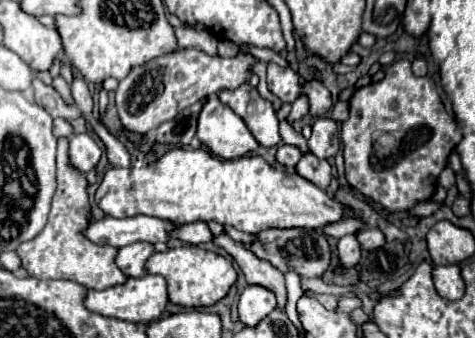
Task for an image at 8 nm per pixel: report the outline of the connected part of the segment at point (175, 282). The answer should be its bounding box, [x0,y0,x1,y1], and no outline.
[146,245,236,307]

